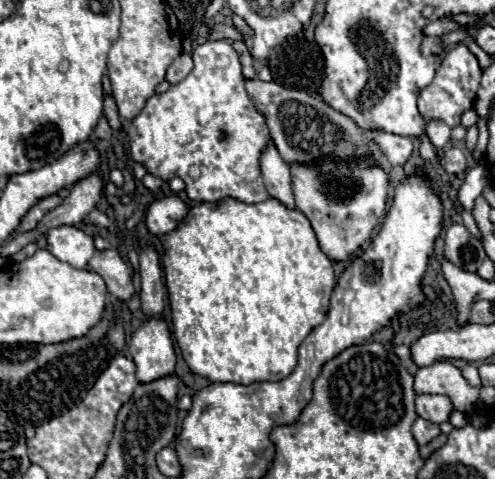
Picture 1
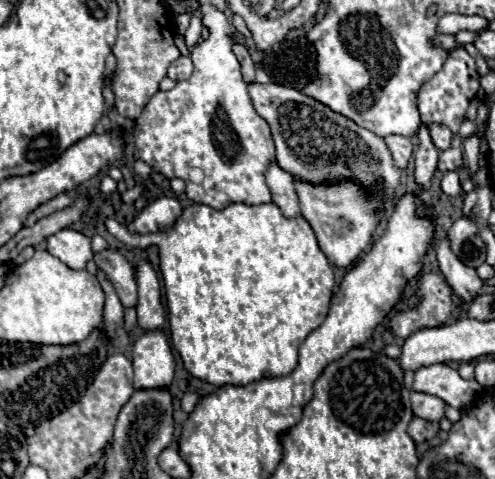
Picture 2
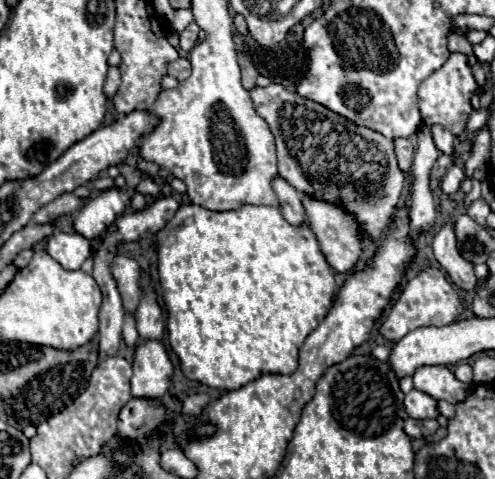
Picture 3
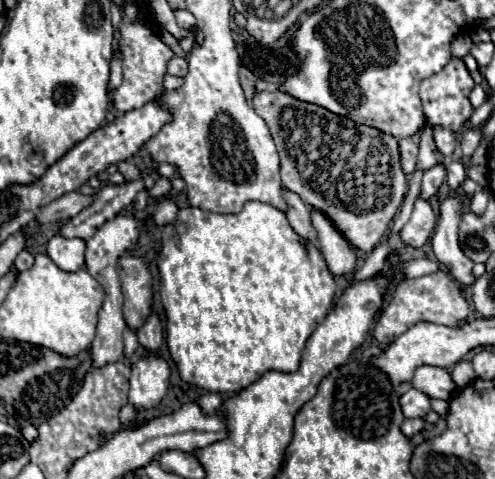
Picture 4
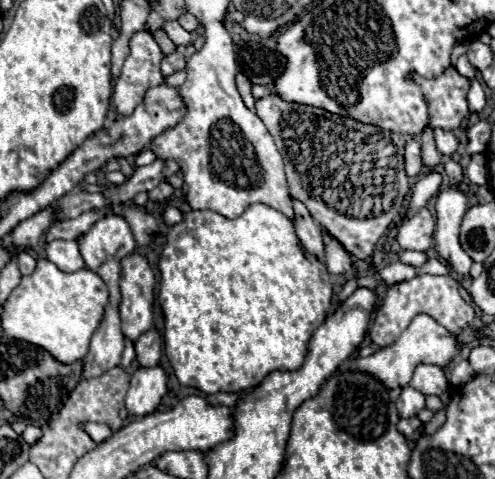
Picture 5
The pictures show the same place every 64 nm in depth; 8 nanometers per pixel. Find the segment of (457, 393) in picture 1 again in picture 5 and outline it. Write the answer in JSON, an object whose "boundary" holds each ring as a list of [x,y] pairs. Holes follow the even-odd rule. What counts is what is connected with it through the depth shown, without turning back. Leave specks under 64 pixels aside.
{"boundary":[[[420,364],[414,370],[414,376],[410,380],[410,386],[416,388],[418,392],[426,394],[426,396],[428,394],[440,396],[444,390],[450,388],[444,370],[440,366],[432,366],[432,364]]]}

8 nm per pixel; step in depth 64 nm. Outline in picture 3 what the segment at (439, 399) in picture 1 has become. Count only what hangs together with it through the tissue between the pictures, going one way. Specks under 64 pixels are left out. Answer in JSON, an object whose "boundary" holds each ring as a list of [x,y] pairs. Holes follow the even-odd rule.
{"boundary":[[[410,390],[404,398],[404,406],[410,418],[436,418],[438,410],[436,410],[436,400],[420,390]]]}

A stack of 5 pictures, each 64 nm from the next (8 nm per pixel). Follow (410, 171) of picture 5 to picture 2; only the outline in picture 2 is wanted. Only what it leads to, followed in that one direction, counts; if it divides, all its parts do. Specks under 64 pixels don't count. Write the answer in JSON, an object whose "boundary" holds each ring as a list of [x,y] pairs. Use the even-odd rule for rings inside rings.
{"boundary":[[[388,136],[384,140],[386,140],[386,144],[388,144],[388,148],[390,148],[392,156],[394,156],[396,166],[400,170],[404,170],[408,160],[410,160],[410,156],[412,156],[412,150],[414,150],[412,142],[408,138],[404,138],[404,136]]]}

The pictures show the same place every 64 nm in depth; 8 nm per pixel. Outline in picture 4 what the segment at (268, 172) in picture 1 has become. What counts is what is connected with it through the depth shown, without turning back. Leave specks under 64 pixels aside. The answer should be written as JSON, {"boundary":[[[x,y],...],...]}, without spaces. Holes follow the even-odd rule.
{"boundary":[[[284,190],[284,200],[290,206],[288,212],[286,212],[286,218],[288,218],[290,226],[294,228],[294,232],[306,242],[316,242],[318,234],[312,226],[310,208],[300,200],[300,196],[296,196],[294,192],[288,192],[288,190]]]}

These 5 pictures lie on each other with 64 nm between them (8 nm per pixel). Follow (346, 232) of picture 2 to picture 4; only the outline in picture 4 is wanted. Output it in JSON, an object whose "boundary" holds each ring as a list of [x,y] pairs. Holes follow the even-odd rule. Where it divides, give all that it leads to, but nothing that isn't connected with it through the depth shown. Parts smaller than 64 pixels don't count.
{"boundary":[[[312,212],[312,220],[316,224],[318,246],[328,264],[328,270],[336,276],[350,274],[356,266],[354,248],[348,248],[348,242],[340,236],[340,232],[326,216],[320,216],[320,212]]]}

